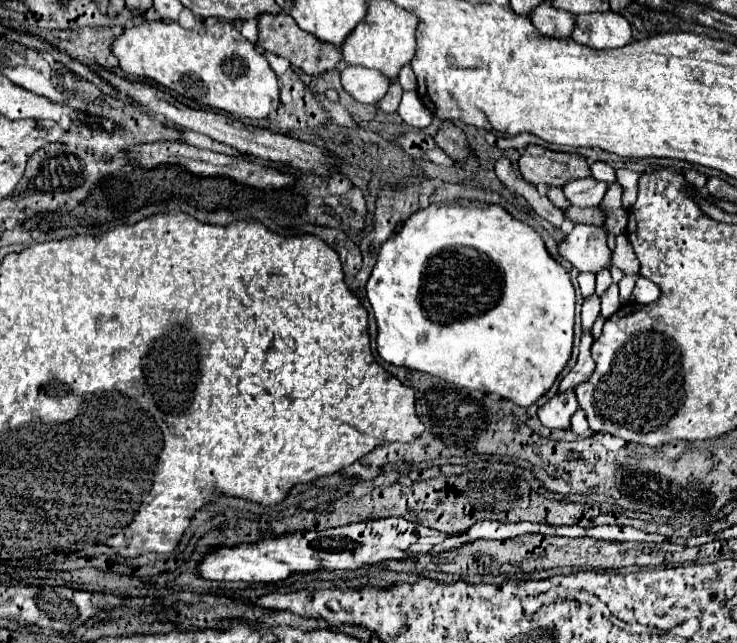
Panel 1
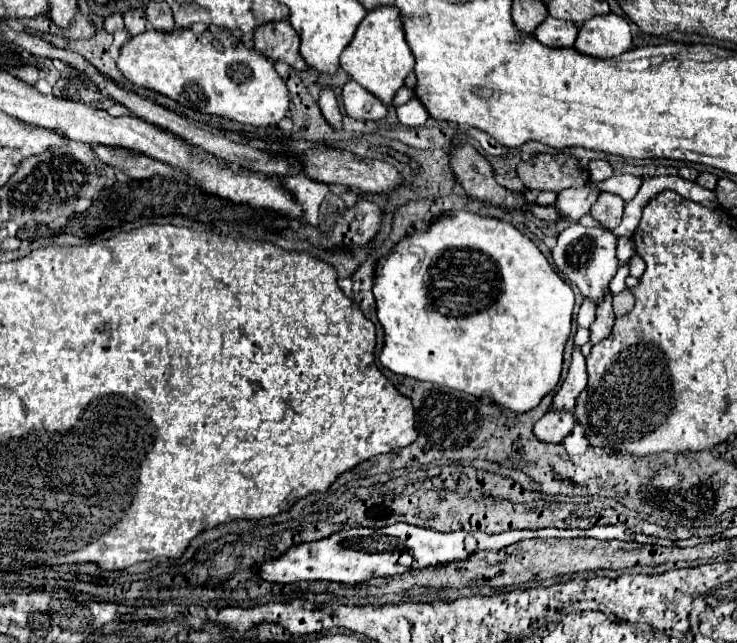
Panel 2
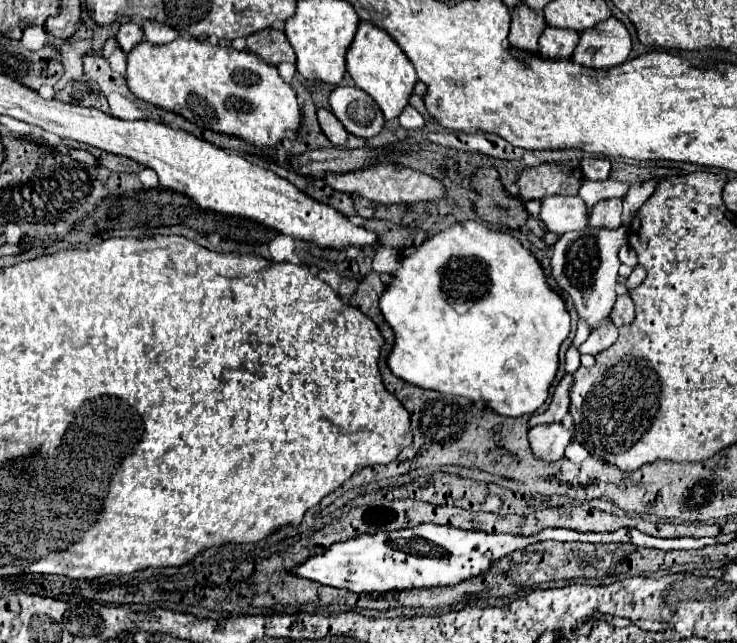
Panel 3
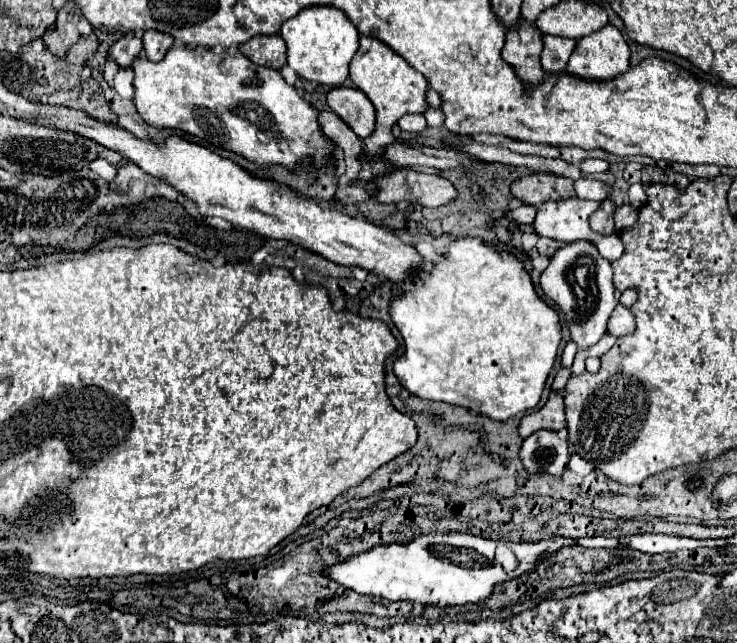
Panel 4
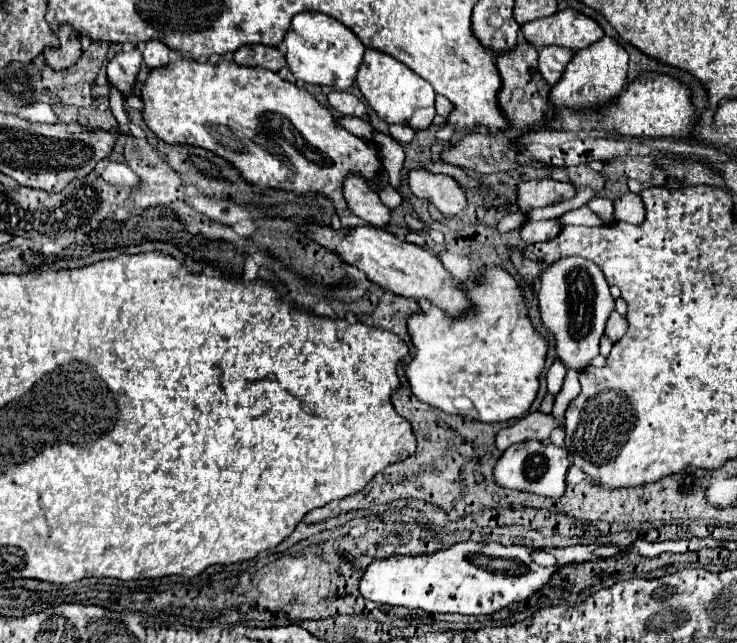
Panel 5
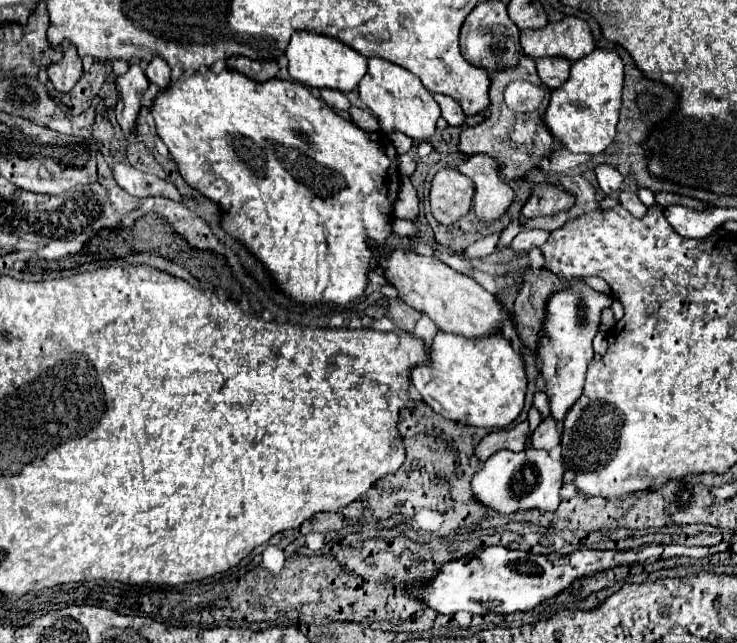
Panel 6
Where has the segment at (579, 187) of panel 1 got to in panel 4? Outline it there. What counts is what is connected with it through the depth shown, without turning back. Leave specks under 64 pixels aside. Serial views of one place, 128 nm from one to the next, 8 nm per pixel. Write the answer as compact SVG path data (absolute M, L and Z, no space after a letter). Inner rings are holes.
M568 198L568 200L548 200L538 206L534 220L534 230L540 236L556 238L562 242L574 242L580 238L592 240L594 232L590 230L588 218L600 206L600 202Z

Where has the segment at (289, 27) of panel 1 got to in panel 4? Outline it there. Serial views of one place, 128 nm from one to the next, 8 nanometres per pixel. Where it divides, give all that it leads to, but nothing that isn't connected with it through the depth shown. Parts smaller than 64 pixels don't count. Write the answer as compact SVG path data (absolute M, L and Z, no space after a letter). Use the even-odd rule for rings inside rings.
M278 34L276 36L254 36L252 40L240 44L238 50L258 66L280 70L286 64L286 42Z

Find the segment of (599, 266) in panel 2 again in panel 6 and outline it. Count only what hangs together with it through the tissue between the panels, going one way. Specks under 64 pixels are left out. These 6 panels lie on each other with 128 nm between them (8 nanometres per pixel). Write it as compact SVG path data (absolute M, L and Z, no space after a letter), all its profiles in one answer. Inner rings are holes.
M580 276L568 280L568 288L554 292L546 302L546 316L542 324L542 338L538 342L538 356L542 360L542 378L546 380L546 394L550 396L550 412L560 422L572 404L580 398L588 362L594 360L592 340L600 326L604 308L612 304L610 294L590 288Z

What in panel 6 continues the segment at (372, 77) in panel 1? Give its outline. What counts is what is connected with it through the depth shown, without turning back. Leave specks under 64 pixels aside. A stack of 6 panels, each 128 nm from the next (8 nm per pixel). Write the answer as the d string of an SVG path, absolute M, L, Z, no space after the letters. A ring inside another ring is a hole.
M324 88L324 90L320 90L320 94L322 94L322 100L324 100L328 106L336 108L336 110L348 110L348 108L350 108L350 100L348 100L342 92L338 92L338 90L328 90L328 88ZM400 176L400 192L394 202L394 218L404 218L404 220L416 220L418 216L418 196L416 190L410 184L408 176Z

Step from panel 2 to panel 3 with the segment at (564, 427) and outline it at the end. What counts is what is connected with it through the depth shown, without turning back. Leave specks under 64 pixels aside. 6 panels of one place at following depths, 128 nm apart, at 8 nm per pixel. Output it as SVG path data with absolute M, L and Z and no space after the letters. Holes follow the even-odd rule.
M560 422L540 424L536 428L530 428L528 440L536 458L544 462L554 462L564 456L564 448L572 440L572 434Z

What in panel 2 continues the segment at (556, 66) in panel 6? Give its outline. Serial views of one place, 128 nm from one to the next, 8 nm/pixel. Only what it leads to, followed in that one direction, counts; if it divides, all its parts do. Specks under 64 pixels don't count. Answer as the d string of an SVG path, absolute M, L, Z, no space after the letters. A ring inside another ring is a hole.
M546 16L544 22L536 28L534 36L546 46L574 46L578 34L576 24L568 24L568 20L556 20L554 16Z

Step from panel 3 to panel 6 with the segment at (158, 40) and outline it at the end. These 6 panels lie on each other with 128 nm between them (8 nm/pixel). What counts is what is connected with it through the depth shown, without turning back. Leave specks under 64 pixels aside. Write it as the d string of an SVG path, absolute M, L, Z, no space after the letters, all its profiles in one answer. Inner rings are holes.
M154 56L146 66L146 78L158 88L166 88L170 84L170 72L172 70L168 68L168 64L164 64L162 56Z

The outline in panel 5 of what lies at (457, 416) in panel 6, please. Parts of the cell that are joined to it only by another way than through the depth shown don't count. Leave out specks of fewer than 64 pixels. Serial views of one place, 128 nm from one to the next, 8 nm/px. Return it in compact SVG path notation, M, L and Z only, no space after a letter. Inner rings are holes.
M484 266L478 278L474 278L472 284L462 282L460 290L472 302L466 314L448 316L442 308L436 308L436 304L428 304L428 308L422 308L416 316L408 316L408 334L416 348L416 354L404 372L410 390L418 400L448 414L472 416L480 422L506 422L520 418L536 400L540 374L550 348L548 338L534 328L528 314L526 296L518 280L502 266ZM462 400L470 400L472 410L462 410Z

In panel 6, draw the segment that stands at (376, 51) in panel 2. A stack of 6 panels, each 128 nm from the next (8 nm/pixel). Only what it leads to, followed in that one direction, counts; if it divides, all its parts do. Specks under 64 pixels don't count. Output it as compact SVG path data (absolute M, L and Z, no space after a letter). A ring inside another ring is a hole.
M384 58L368 60L368 76L364 76L358 84L358 92L362 102L374 112L384 132L398 130L414 140L426 140L436 132L436 120L440 118L440 108L432 98L432 92L420 84L412 72L386 62Z

